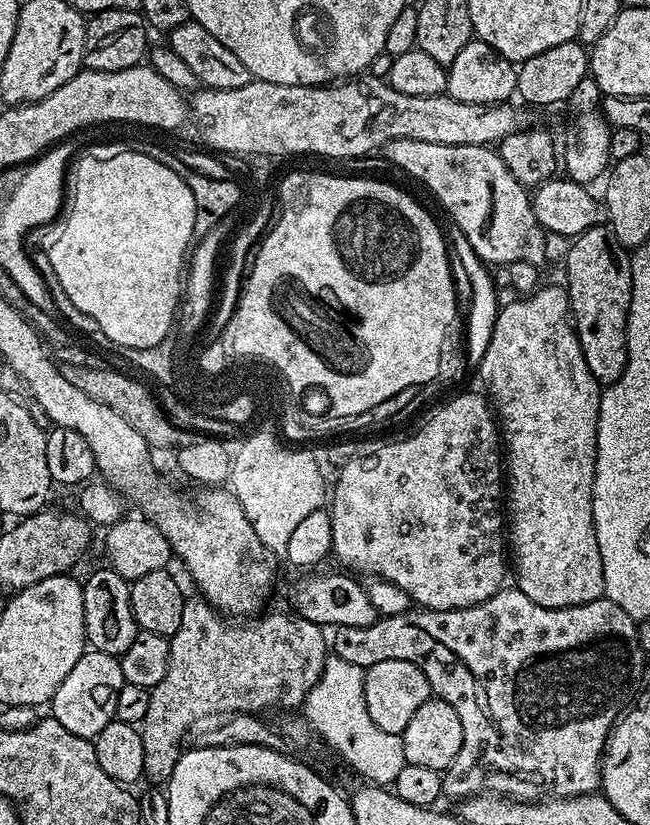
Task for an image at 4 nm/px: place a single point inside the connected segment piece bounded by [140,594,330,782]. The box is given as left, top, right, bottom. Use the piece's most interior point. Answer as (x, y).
(218, 664)

